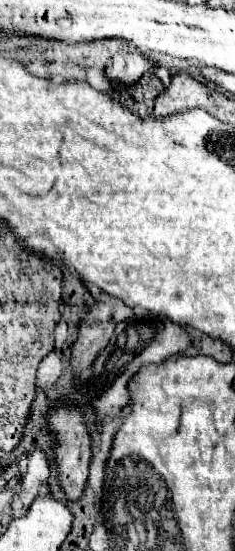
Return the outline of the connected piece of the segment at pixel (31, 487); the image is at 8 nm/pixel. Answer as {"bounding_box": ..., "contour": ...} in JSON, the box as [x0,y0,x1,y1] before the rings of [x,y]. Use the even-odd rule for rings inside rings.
{"bounding_box":[23,449,51,507],"contour":[[[35,449],[29,455],[29,463],[27,463],[27,473],[23,475],[23,503],[25,507],[31,505],[31,501],[47,491],[47,481],[49,481],[51,469],[49,469],[49,457],[41,451]]]}

